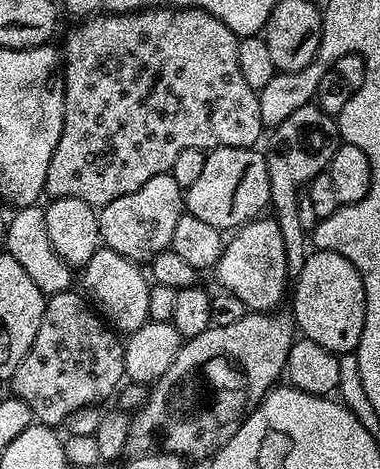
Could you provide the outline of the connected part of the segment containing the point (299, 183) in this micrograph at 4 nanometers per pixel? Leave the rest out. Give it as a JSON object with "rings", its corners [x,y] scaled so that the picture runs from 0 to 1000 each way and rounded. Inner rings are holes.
{"rings":[[[811,222],[766,241],[734,267],[716,271],[708,294],[708,320],[695,322],[697,348],[708,360],[713,418],[708,435],[716,463],[745,495],[745,529],[755,546],[755,571],[763,586],[779,588],[797,571],[803,548],[818,539],[818,516],[797,475],[787,471],[787,435],[797,407],[816,384],[863,356],[871,333],[882,333],[892,309],[887,254],[850,239],[829,222]]]}

